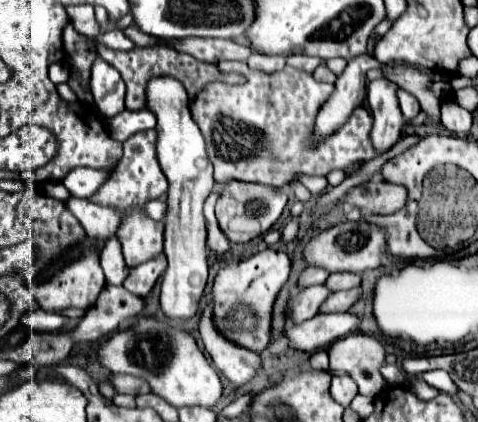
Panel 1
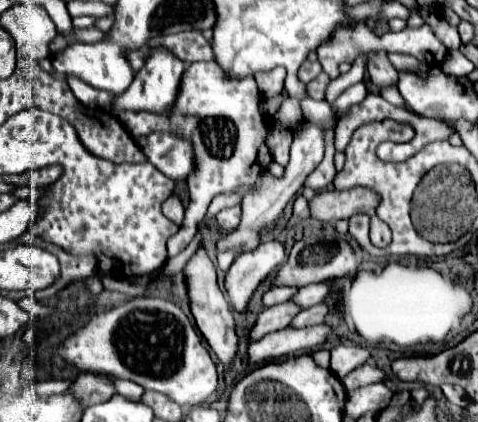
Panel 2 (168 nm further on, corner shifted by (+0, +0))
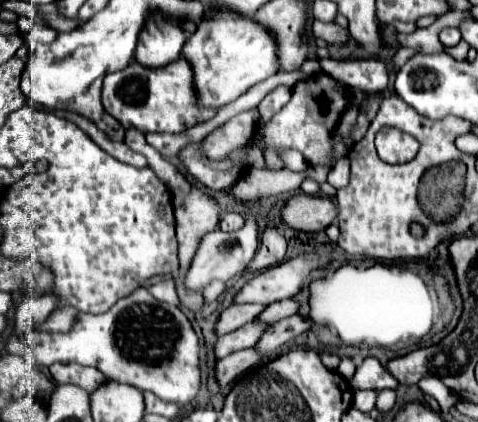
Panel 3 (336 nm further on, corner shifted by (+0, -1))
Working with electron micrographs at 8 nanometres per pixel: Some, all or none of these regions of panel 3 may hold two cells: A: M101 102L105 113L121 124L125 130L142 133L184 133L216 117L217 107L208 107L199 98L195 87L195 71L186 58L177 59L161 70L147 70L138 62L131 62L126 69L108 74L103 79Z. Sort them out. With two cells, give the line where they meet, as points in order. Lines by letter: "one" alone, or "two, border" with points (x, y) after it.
A: one

